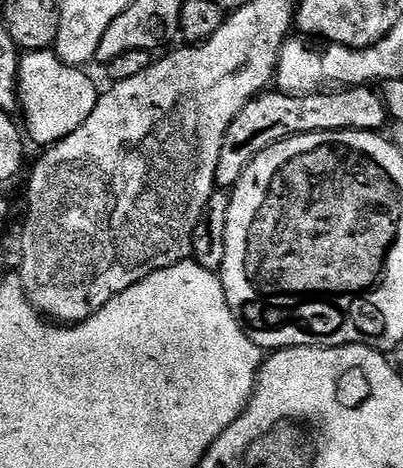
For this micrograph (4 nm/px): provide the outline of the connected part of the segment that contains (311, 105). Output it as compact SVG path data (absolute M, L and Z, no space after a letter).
M372 86L333 89L330 95L269 95L262 93L250 101L231 121L227 137L223 137L223 153L219 153L219 169L215 169L217 187L232 189L243 177L247 165L271 145L292 135L312 131L380 132L387 123L385 101Z

